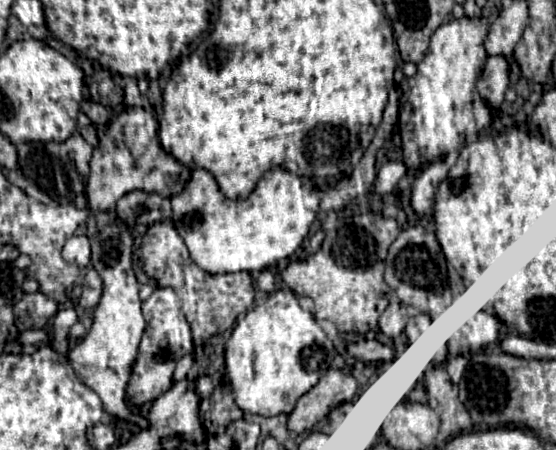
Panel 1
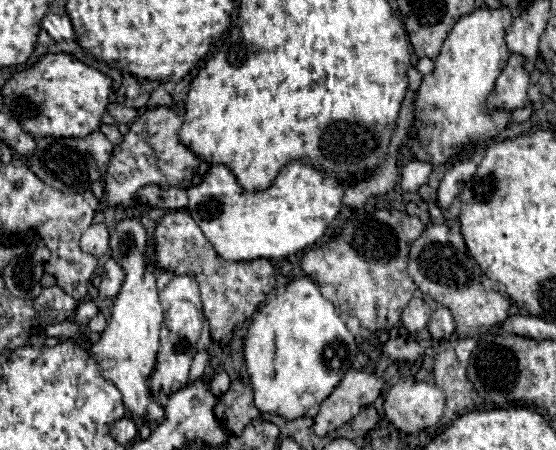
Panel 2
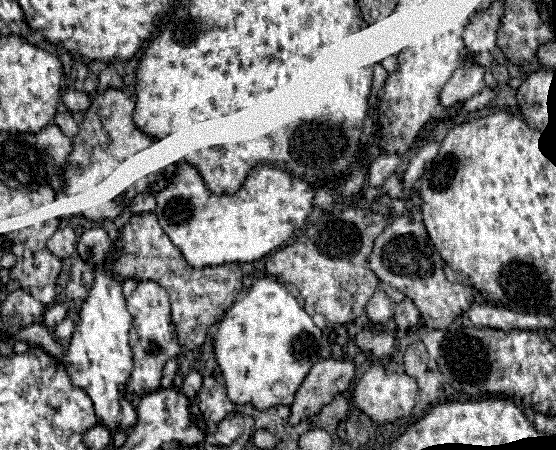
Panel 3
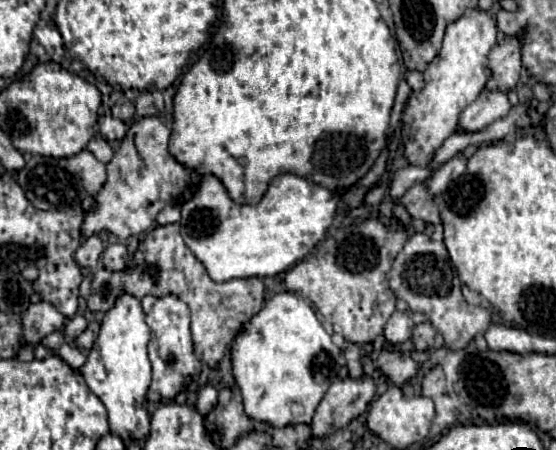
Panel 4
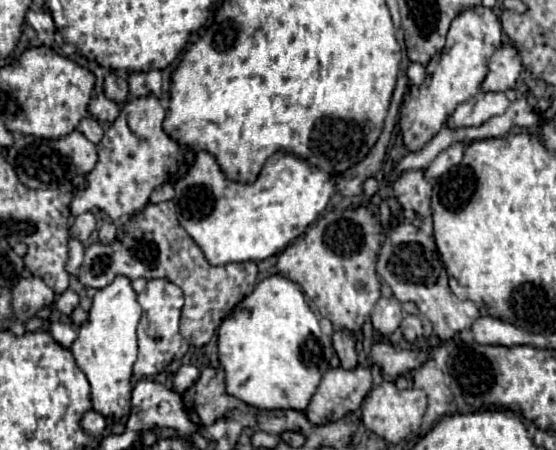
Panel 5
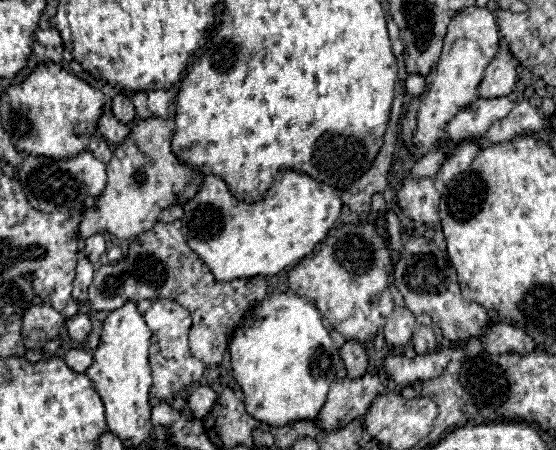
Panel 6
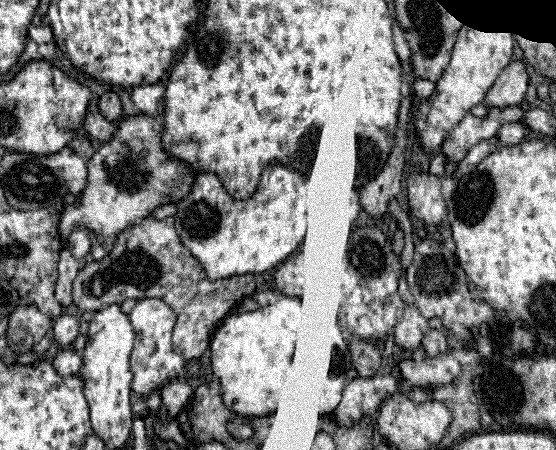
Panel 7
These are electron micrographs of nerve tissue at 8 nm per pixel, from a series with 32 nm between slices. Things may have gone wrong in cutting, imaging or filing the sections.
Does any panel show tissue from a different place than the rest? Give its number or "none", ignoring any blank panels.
none

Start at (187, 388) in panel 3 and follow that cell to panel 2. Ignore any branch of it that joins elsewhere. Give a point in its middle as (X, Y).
(220, 385)

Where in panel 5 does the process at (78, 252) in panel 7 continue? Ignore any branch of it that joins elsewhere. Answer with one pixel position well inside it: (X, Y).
(85, 224)

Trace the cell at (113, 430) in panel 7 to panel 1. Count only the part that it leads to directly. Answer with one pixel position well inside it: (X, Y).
(103, 360)

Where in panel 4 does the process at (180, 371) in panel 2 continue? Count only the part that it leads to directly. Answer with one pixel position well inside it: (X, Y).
(172, 357)

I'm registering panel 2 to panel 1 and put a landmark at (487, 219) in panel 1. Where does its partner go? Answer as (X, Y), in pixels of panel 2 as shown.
(513, 221)

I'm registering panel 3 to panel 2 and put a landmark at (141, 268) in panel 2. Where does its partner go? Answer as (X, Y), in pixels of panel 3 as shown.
(107, 273)

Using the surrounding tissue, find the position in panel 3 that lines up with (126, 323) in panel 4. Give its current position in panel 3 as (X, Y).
(106, 311)

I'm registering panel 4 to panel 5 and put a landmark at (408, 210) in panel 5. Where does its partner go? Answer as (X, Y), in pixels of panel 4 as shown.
(418, 221)

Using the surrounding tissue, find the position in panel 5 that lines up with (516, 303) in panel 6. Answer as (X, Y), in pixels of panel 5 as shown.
(506, 299)

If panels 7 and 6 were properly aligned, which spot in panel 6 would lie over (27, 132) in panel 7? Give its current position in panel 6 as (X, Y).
(45, 136)

